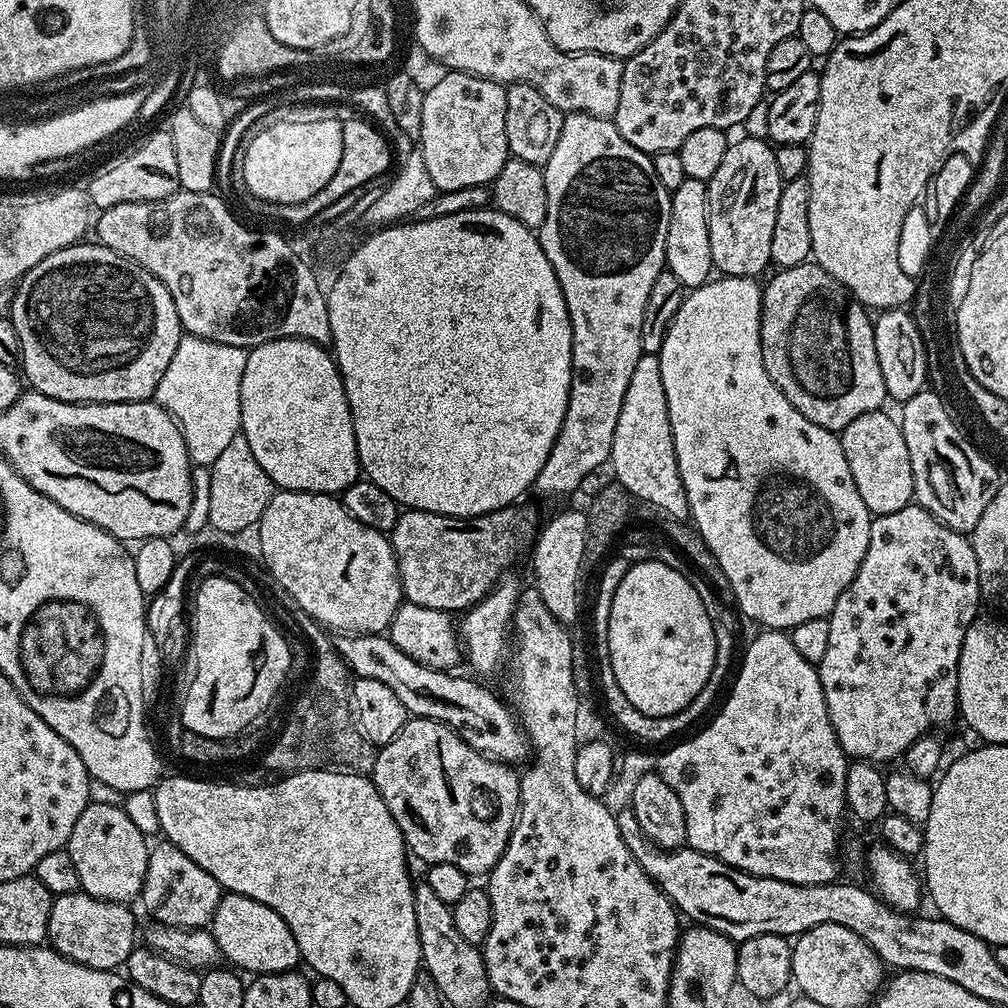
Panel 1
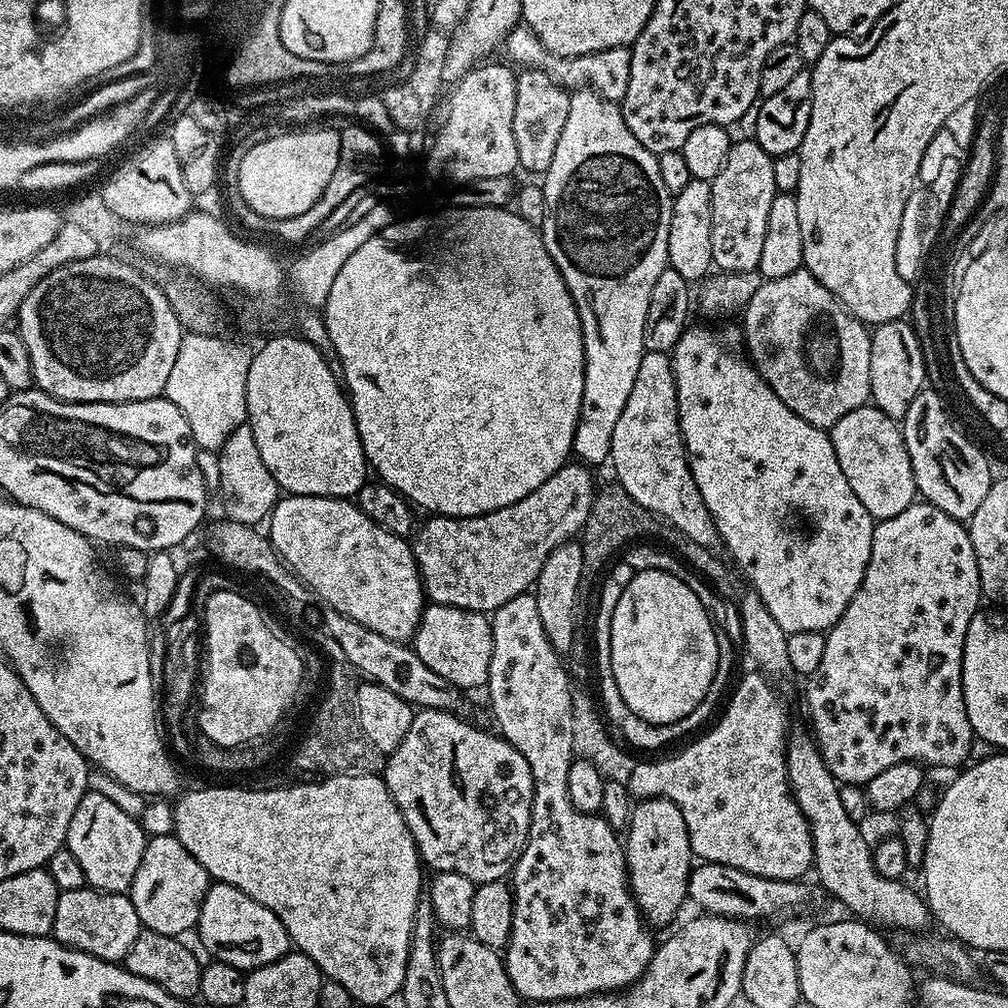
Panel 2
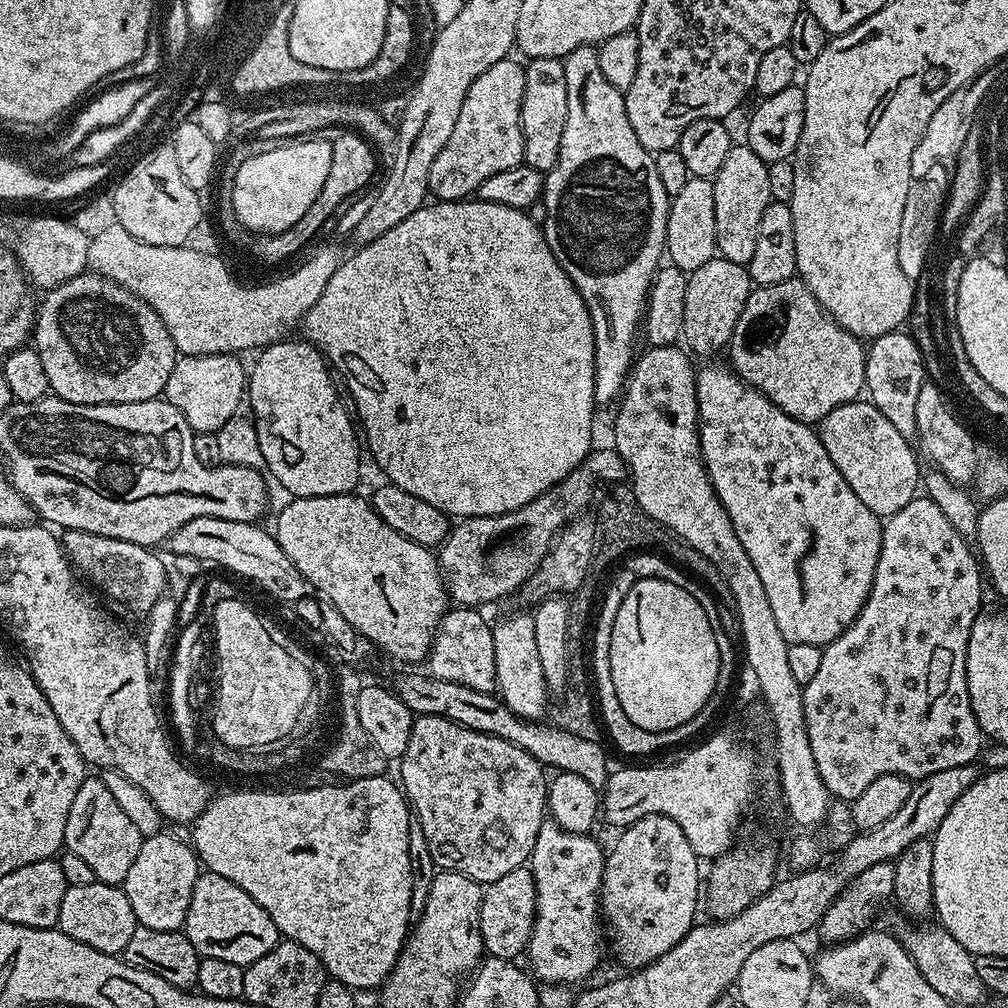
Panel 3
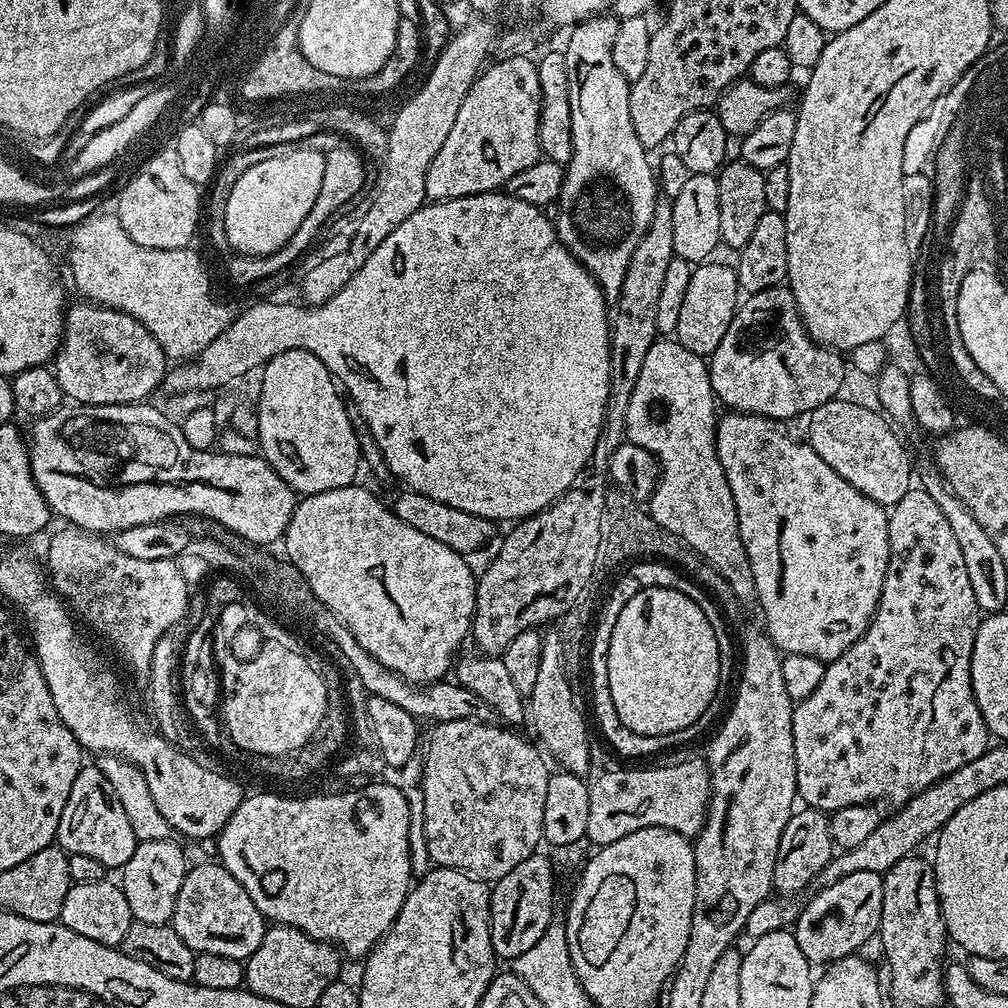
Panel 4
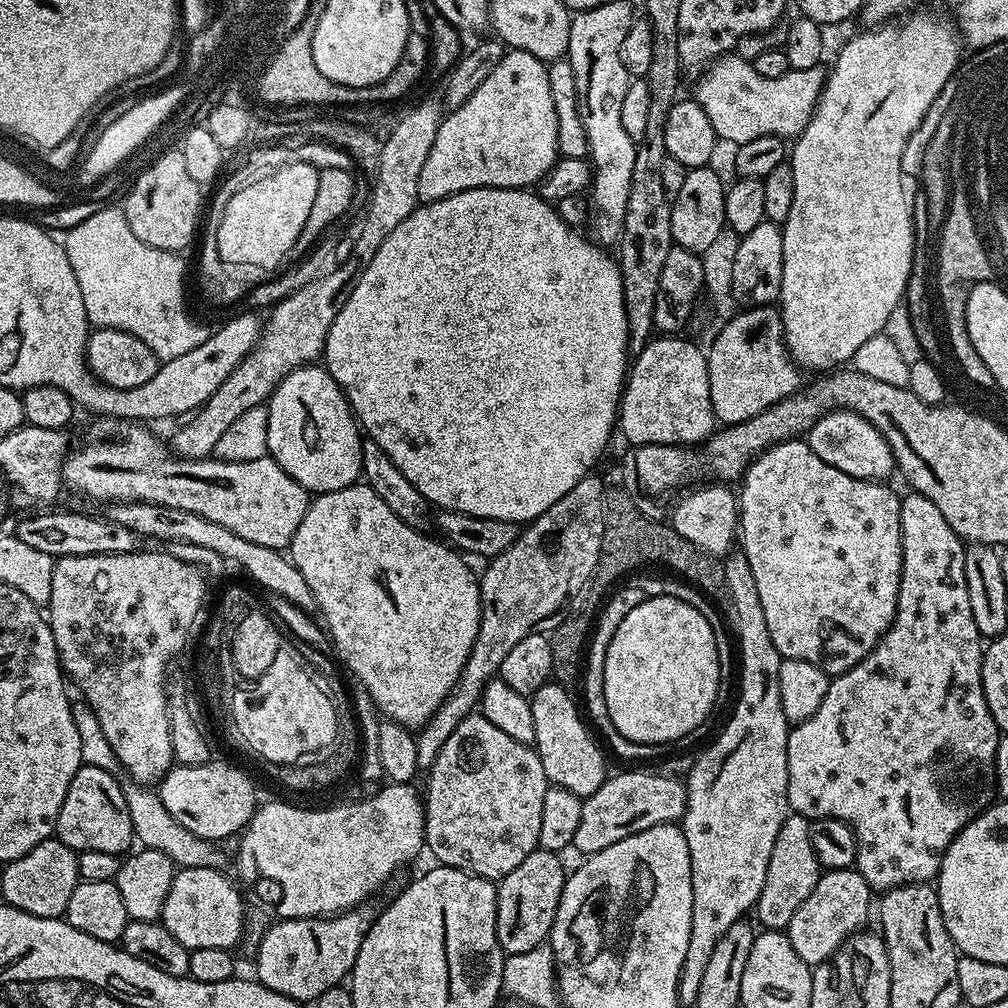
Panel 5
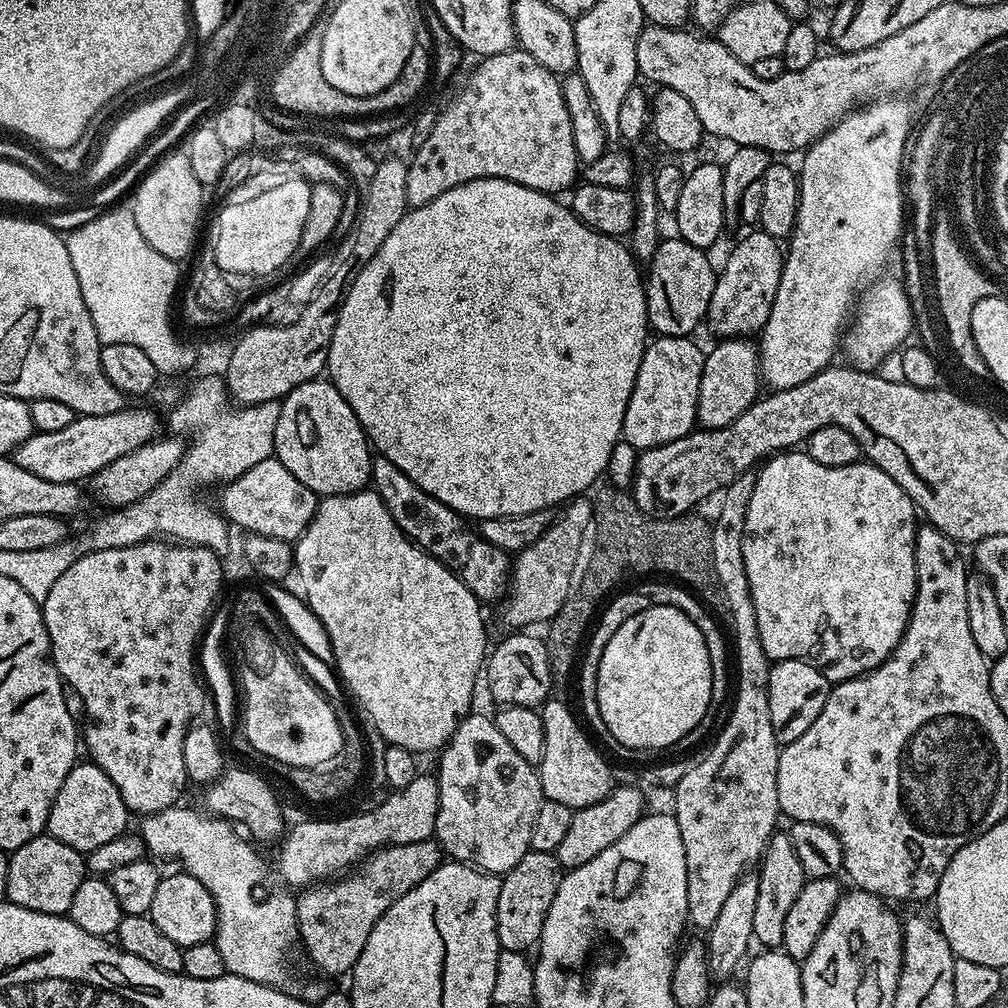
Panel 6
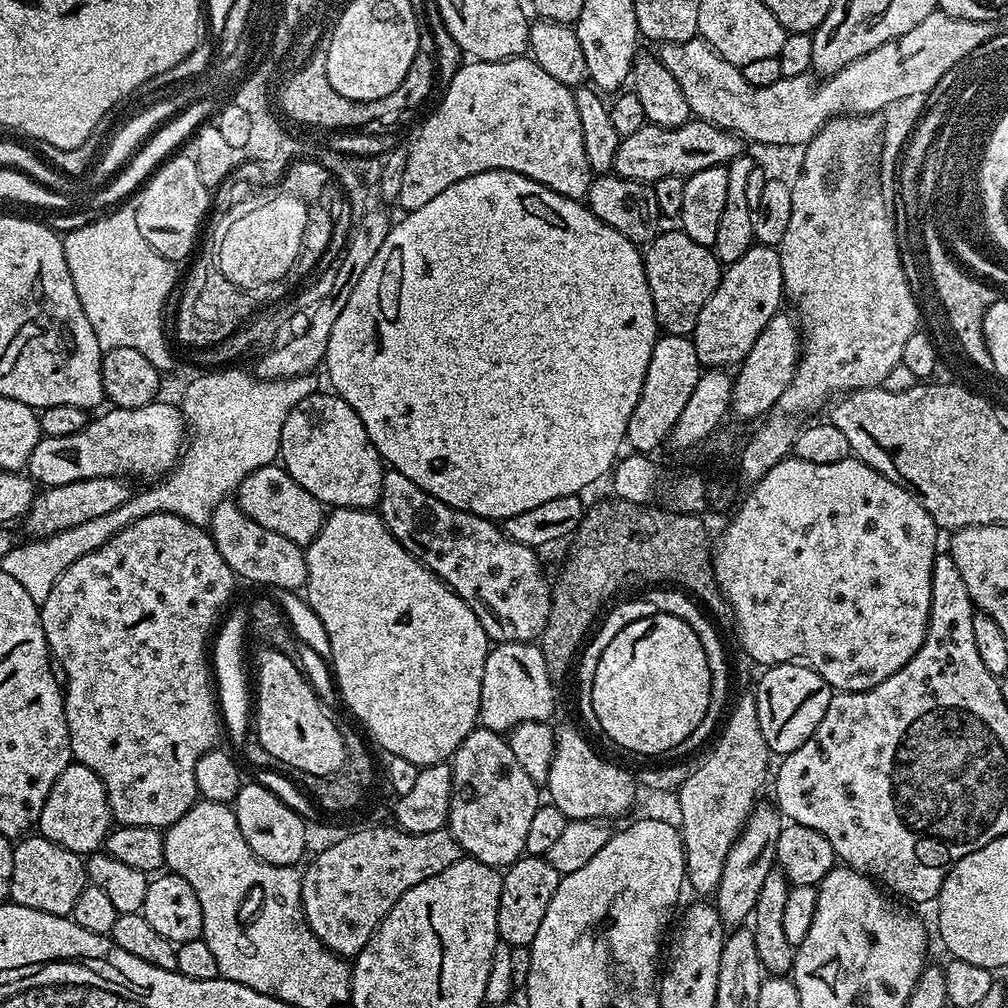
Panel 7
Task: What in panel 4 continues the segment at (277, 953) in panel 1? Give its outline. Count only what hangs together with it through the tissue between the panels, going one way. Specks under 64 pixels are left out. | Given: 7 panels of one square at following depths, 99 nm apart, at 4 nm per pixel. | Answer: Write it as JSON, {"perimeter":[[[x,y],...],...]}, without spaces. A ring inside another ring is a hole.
{"perimeter":[[[219,862],[213,864],[196,864],[189,867],[186,878],[182,882],[182,890],[178,890],[178,902],[174,904],[174,914],[171,921],[172,929],[190,946],[192,951],[205,952],[206,954],[222,954],[222,958],[234,958],[241,962],[247,962],[250,954],[262,946],[262,938],[266,931],[266,921],[263,914],[254,906],[250,894],[242,890],[240,883],[224,869],[224,865]]]}

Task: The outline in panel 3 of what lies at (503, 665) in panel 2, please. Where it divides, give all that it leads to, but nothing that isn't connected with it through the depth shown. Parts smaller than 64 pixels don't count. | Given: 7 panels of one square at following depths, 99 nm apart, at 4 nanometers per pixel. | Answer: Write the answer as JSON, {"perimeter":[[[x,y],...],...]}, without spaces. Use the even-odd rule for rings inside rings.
{"perimeter":[[[531,614],[512,616],[492,629],[494,638],[494,666],[496,667],[496,692],[504,705],[524,720],[543,721],[548,712],[548,683],[538,658],[538,645],[534,635],[534,618]],[[551,822],[538,830],[530,857],[536,887],[536,921],[526,949],[526,961],[531,975],[544,984],[576,986],[599,966],[604,952],[606,956],[600,906],[606,852],[594,837],[567,832]]]}

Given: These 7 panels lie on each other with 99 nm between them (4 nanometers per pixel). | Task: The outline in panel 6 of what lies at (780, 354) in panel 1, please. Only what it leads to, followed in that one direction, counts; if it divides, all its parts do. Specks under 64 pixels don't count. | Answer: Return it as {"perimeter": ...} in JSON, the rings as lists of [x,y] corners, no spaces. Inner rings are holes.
{"perimeter":[[[748,338],[721,339],[714,352],[704,357],[696,411],[699,427],[721,428],[734,422],[734,418],[738,418],[738,414],[745,412],[758,399],[761,392],[762,377],[757,345]]]}

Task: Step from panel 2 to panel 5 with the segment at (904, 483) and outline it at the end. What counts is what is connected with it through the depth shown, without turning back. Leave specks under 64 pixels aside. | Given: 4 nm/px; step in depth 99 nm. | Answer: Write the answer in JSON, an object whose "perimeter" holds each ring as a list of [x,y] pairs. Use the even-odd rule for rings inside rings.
{"perimeter":[[[845,408],[827,412],[818,418],[806,434],[806,443],[814,454],[818,454],[818,458],[822,458],[822,462],[826,462],[826,466],[834,466],[834,470],[842,470],[842,474],[850,474],[859,480],[884,482],[896,468],[890,446],[879,430],[857,412],[847,412]]]}

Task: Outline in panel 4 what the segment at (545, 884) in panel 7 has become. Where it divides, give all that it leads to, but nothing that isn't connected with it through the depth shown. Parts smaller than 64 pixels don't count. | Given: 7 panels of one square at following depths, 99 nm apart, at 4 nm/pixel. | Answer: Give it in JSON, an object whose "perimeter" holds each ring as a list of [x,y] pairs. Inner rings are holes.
{"perimeter":[[[534,854],[526,858],[526,862],[518,862],[510,874],[491,885],[490,942],[501,961],[511,962],[518,954],[530,950],[530,946],[546,934],[546,926],[554,922],[552,903],[556,900],[556,872],[551,862],[540,855]]]}

